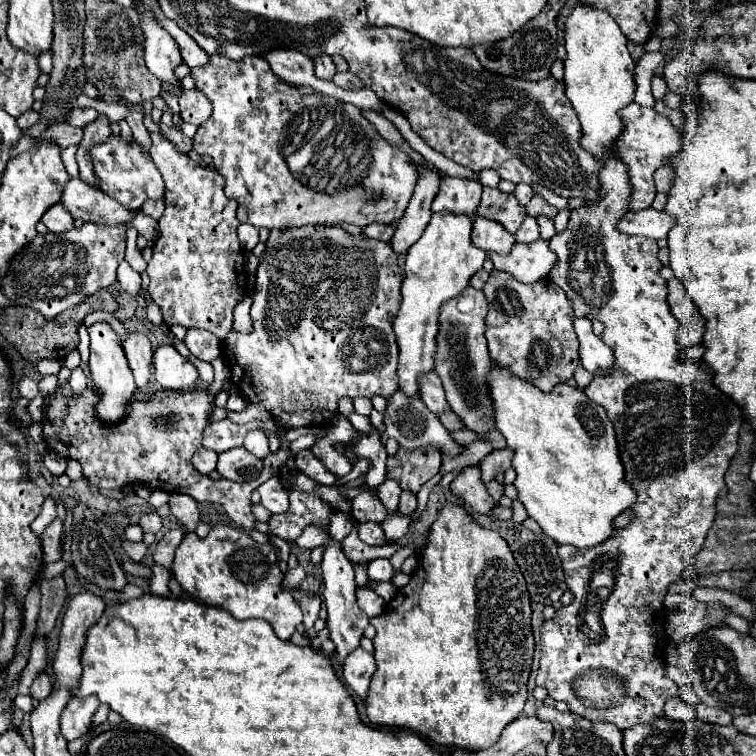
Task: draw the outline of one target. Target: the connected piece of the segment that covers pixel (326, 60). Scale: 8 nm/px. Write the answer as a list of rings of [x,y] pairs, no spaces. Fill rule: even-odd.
[[[322,54],[314,60],[314,68],[316,68],[316,76],[322,80],[332,80],[336,74],[336,66],[334,66],[332,58],[326,54]]]

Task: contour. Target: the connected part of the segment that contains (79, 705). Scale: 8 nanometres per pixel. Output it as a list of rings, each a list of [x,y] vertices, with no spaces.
[[[72,698],[60,716],[60,734],[66,742],[82,738],[88,728],[90,720],[96,712],[100,702],[96,698]]]

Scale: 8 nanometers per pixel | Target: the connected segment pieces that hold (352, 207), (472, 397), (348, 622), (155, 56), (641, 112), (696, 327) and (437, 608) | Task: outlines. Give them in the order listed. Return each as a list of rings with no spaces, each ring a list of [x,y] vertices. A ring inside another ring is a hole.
[[[214,54],[210,58],[210,66],[194,68],[192,76],[196,78],[196,88],[204,92],[214,110],[208,122],[204,122],[196,136],[192,138],[194,150],[200,156],[210,156],[214,162],[214,168],[218,174],[226,180],[226,196],[238,200],[238,220],[250,222],[256,228],[294,228],[294,226],[306,226],[306,224],[340,224],[350,222],[356,226],[366,226],[372,222],[392,224],[402,218],[414,186],[416,186],[416,168],[410,164],[410,158],[402,154],[400,150],[394,150],[380,134],[378,130],[362,116],[362,112],[348,102],[328,98],[326,104],[322,104],[322,96],[306,96],[314,94],[314,90],[304,86],[290,86],[282,82],[268,62],[264,58],[244,58],[240,62],[228,60],[222,54]],[[326,116],[332,116],[336,120],[336,128],[344,128],[344,144],[342,144],[342,162],[334,166],[334,174],[330,174],[332,180],[332,194],[328,192],[316,192],[308,186],[304,186],[300,180],[292,176],[292,172],[286,166],[284,158],[284,134],[314,134],[320,124],[326,120]]]
[[[468,286],[458,298],[452,298],[442,308],[440,318],[440,332],[438,332],[438,358],[436,358],[436,374],[440,376],[446,400],[450,402],[450,408],[462,418],[466,428],[474,432],[488,432],[494,430],[492,426],[492,412],[490,412],[490,400],[486,394],[486,372],[490,368],[490,356],[486,348],[486,318],[488,314],[488,300],[482,290],[476,290]],[[460,298],[472,298],[474,308],[468,312],[462,312],[458,308]]]
[[[308,526],[298,538],[296,538],[296,546],[302,550],[310,550],[316,546],[326,546],[324,550],[324,560],[322,560],[322,574],[324,574],[324,602],[326,602],[326,610],[328,610],[328,630],[330,630],[330,640],[336,644],[336,658],[338,664],[344,664],[344,658],[356,650],[360,646],[360,638],[364,628],[368,626],[368,616],[362,614],[362,610],[358,610],[356,606],[356,582],[354,582],[354,570],[352,570],[352,562],[344,556],[344,552],[340,550],[340,542],[332,542],[328,534],[320,532],[314,526]]]
[[[140,10],[142,16],[142,30],[144,30],[144,60],[148,70],[158,76],[162,82],[180,88],[182,90],[182,82],[176,76],[176,68],[182,64],[182,56],[178,50],[178,44],[174,42],[174,38],[170,38],[170,34],[166,34],[166,30],[162,30],[156,20],[152,18],[150,12]]]
[[[630,104],[630,106],[626,106],[626,110],[622,110],[622,120],[626,122],[626,130],[622,132],[622,138],[618,138],[618,142],[614,144],[614,154],[626,162],[628,172],[630,172],[630,180],[634,186],[634,198],[630,202],[630,210],[644,210],[654,202],[654,198],[658,194],[654,178],[652,178],[654,172],[660,166],[670,164],[670,160],[682,150],[684,138],[672,126],[668,116],[664,116],[652,108],[642,108],[638,104]]]
[[[672,278],[668,282],[668,306],[670,306],[672,316],[680,322],[678,344],[682,348],[700,344],[702,334],[704,334],[704,320],[700,318],[694,302],[690,302],[690,298],[686,298],[686,290],[676,278]]]
[[[448,504],[440,510],[408,586],[400,588],[384,614],[370,618],[370,624],[376,628],[376,672],[366,698],[372,724],[412,730],[436,746],[486,750],[522,714],[534,650],[526,582],[506,540],[478,526],[460,506]]]

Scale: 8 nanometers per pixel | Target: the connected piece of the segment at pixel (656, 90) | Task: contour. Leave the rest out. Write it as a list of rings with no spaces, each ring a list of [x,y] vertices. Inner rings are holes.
[[[654,74],[654,78],[652,78],[652,94],[654,94],[654,98],[662,100],[666,96],[666,92],[668,92],[668,86],[666,86],[664,78],[660,74]]]

